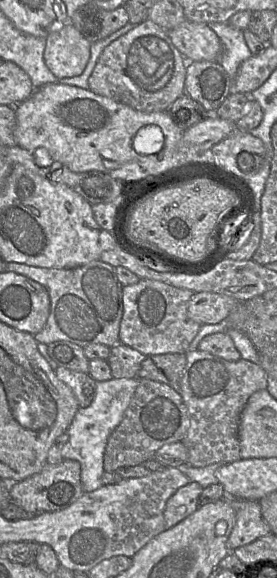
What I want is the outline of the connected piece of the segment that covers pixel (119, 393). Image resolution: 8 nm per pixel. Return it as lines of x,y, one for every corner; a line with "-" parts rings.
139,377
111,378
107,381
96,382
96,392
92,403
86,408
78,409
67,429
69,439
62,449
62,457
65,460
76,460
79,462
81,466
82,489
86,493
93,492
103,485
103,456
108,438
122,421
139,382

